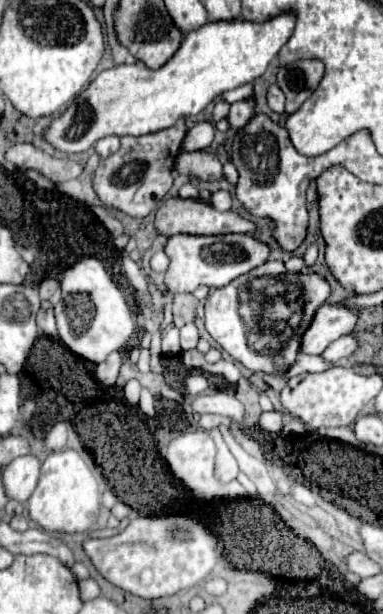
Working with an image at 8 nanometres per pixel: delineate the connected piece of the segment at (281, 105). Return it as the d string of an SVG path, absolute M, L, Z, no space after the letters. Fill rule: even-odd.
M273 84L267 92L267 102L269 102L269 108L277 114L283 114L285 110L285 94L281 92L281 88L277 84Z

